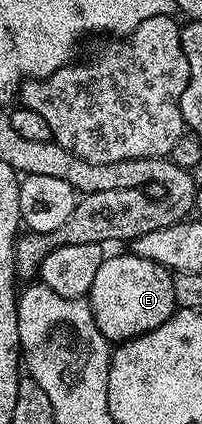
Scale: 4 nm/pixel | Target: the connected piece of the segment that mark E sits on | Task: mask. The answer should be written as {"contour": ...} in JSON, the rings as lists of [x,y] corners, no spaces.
{"contour":[[[106,255],[87,295],[89,309],[105,339],[110,342],[134,340],[173,317],[177,308],[170,269],[142,256]]]}

